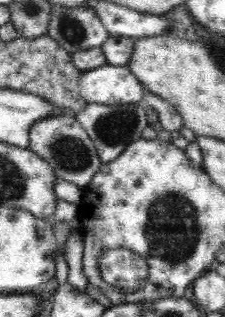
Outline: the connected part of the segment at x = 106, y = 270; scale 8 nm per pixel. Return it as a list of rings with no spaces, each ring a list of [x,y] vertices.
[[[114,247],[102,251],[98,259],[102,280],[115,289],[134,292],[144,289],[148,281],[148,262],[135,251]]]

